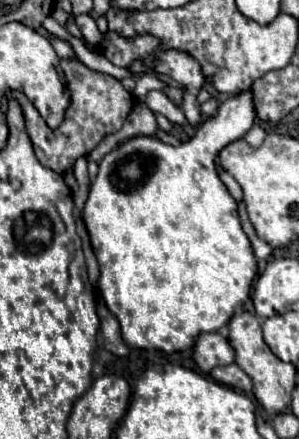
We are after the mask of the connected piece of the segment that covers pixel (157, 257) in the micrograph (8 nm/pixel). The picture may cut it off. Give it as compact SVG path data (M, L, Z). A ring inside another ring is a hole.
M244 92L240 96L232 96L232 98L224 100L218 106L216 116L210 116L210 118L202 120L198 124L198 128L196 128L196 136L190 142L184 142L180 146L170 146L170 144L164 144L162 140L158 140L156 136L136 136L136 138L126 140L124 144L120 144L112 152L108 152L104 156L104 160L100 162L98 176L96 176L92 188L90 188L90 194L88 194L88 200L86 200L86 206L84 206L82 214L84 214L86 228L90 232L90 242L92 242L94 254L96 254L96 258L100 262L100 284L98 284L100 286L100 294L102 294L108 310L118 318L120 330L122 330L122 338L124 338L124 342L130 348L162 350L166 354L188 350L188 348L192 348L196 344L196 340L198 340L198 336L202 332L216 332L218 328L228 324L228 320L234 314L234 308L248 300L252 282L254 282L256 272L258 272L256 258L254 258L254 250L250 246L250 240L248 240L248 236L244 234L244 230L240 226L238 210L236 210L236 200L230 196L230 192L226 190L226 186L218 178L216 156L218 156L218 152L224 146L240 140L252 128L254 118L256 118L256 112L254 112L252 94Z

